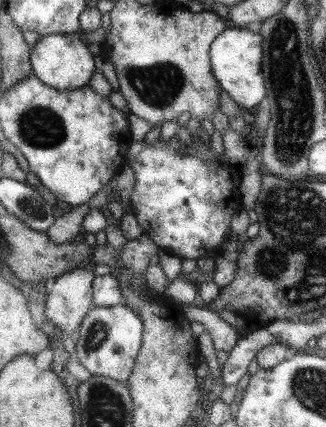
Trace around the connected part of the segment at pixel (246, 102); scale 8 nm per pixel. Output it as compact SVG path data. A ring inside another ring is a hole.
M226 28L210 45L210 66L220 88L244 108L254 108L264 98L264 75L261 73L260 36L245 28Z

